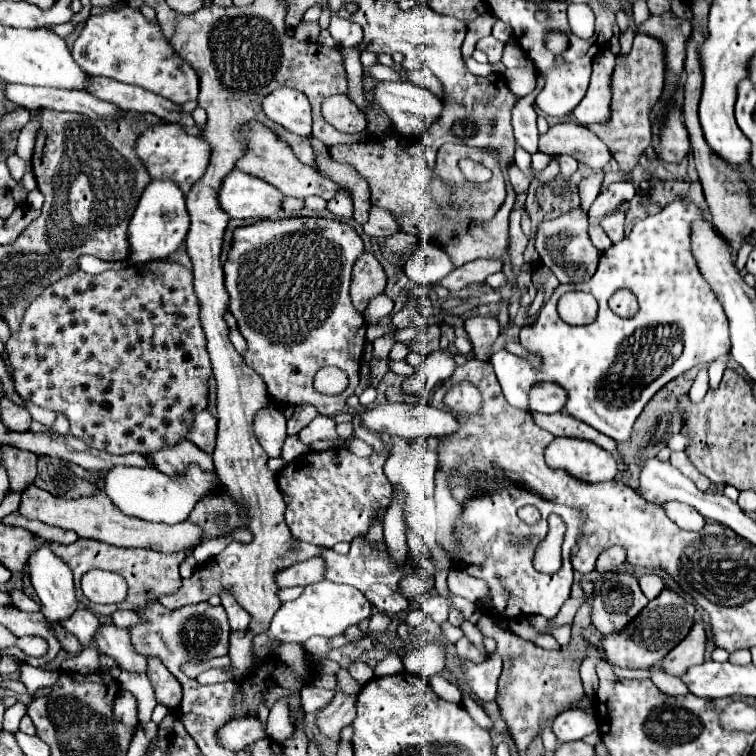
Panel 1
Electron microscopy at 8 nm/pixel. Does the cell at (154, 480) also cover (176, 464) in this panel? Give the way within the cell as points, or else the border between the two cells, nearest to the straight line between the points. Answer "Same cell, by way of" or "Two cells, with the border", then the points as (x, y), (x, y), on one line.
Two cells, with the border (154, 468), (162, 470), (162, 473), (173, 478), (183, 476), (186, 469), (190, 465), (195, 464), (206, 473), (212, 474), (213, 472)

